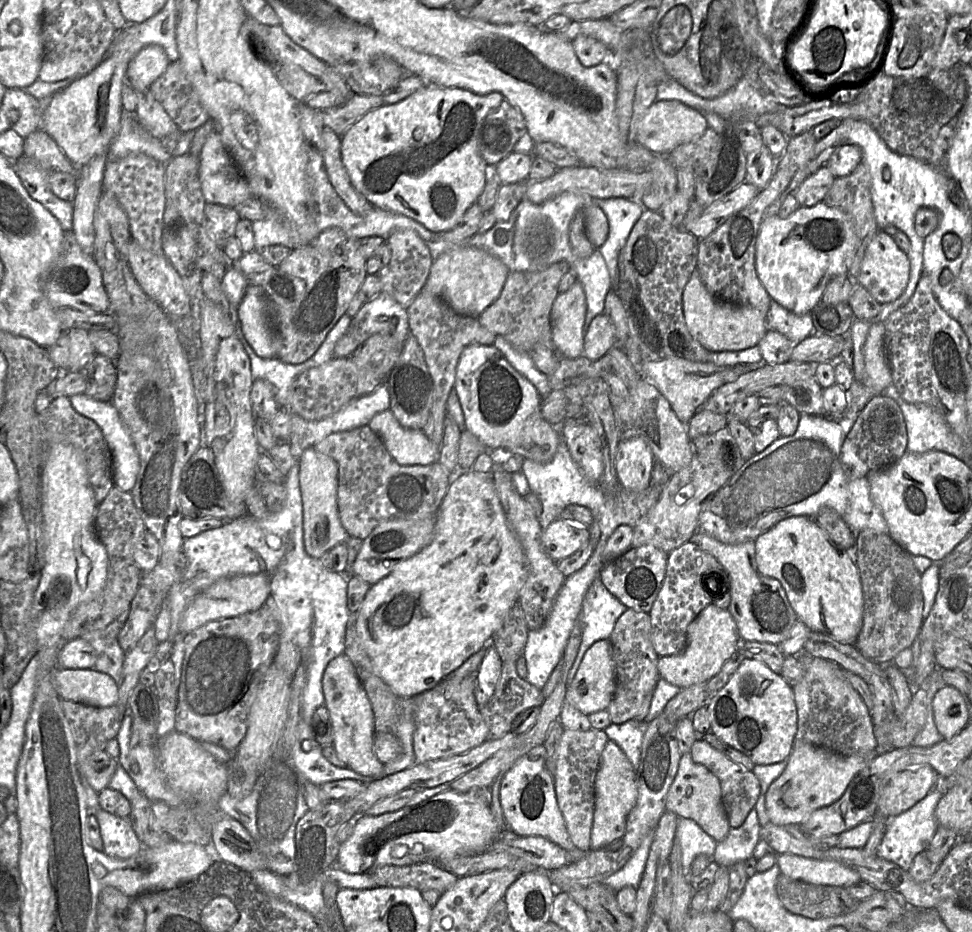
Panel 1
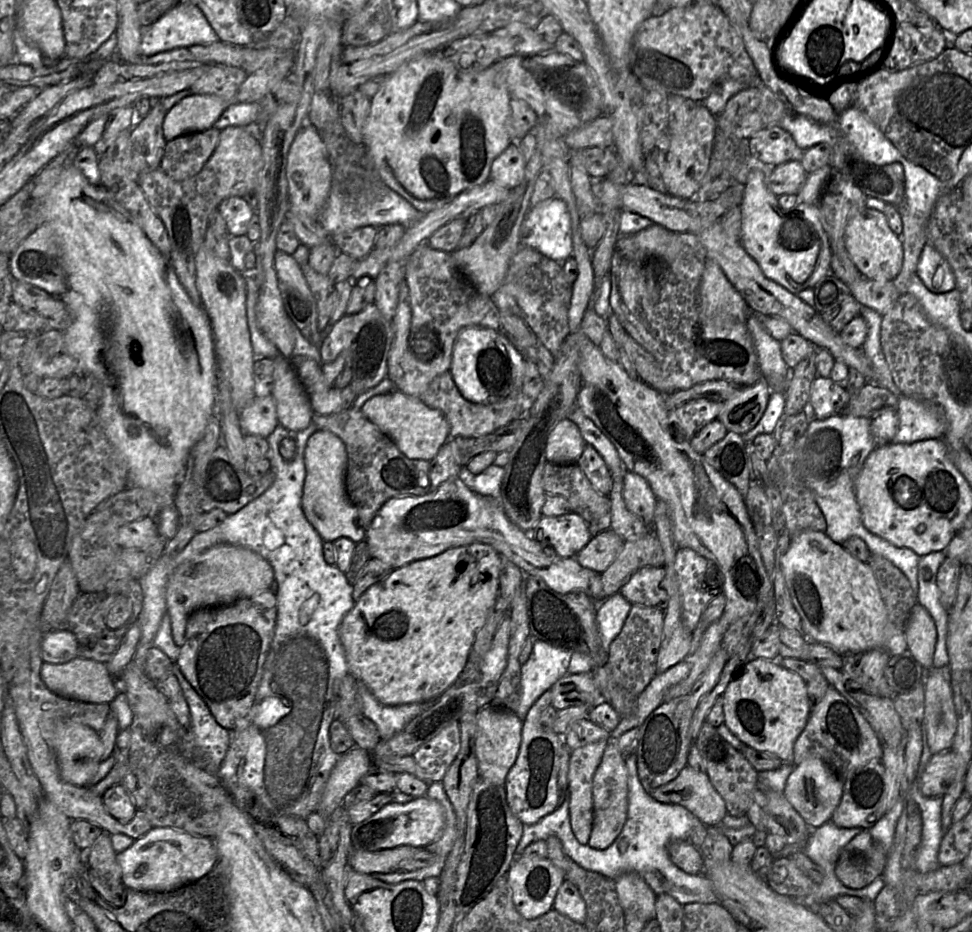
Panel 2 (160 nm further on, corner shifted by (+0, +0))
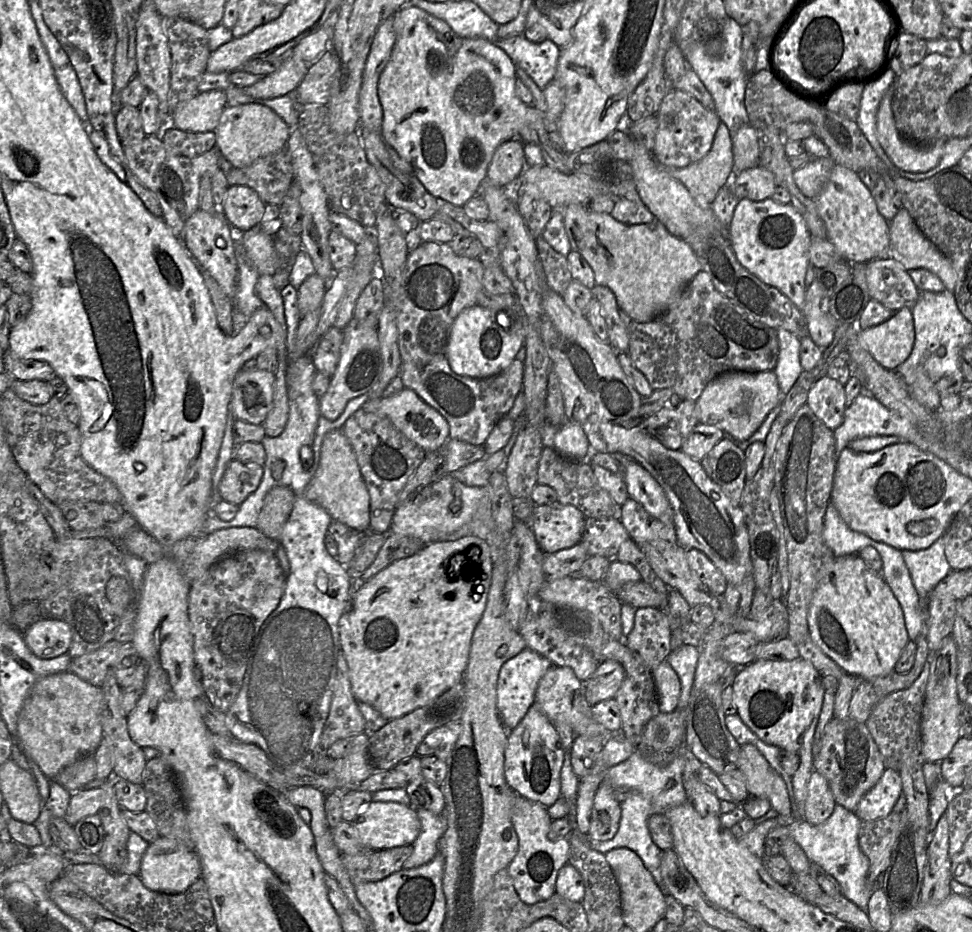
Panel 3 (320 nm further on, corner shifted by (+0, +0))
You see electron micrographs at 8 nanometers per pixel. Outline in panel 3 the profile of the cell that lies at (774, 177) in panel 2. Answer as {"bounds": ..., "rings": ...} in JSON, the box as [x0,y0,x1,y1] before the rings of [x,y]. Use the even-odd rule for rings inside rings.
{"bounds":[727,165,778,201],"rings":[[[757,165],[736,173],[727,186],[739,200],[762,201],[771,198],[778,185],[772,172]]]}

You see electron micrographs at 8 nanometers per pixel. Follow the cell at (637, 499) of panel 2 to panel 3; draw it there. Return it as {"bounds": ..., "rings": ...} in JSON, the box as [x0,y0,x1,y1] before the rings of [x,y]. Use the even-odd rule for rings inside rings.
{"bounds":[619,497,676,544],"rings":[[[631,497],[619,507],[619,519],[637,544],[659,540],[676,542],[674,526],[667,525],[651,516]]]}

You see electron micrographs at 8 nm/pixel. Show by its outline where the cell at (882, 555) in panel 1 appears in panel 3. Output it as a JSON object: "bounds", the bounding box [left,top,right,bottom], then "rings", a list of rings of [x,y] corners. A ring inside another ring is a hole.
{"bounds":[834,634,933,723],"rings":[[[920,634],[913,643],[916,645],[916,657],[914,665],[908,673],[898,674],[895,671],[875,679],[864,679],[852,674],[844,673],[838,681],[835,693],[834,717],[838,719],[852,719],[865,723],[874,707],[887,695],[909,688],[920,676],[925,664],[930,664],[928,656],[933,653],[929,651],[925,634]]]}

